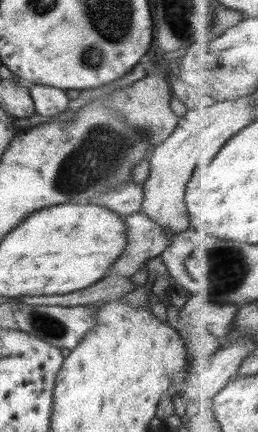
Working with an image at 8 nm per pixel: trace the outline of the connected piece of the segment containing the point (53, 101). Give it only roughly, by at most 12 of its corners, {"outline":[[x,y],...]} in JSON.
{"outline":[[42,84],[28,87],[37,115],[67,111],[66,90]]}

